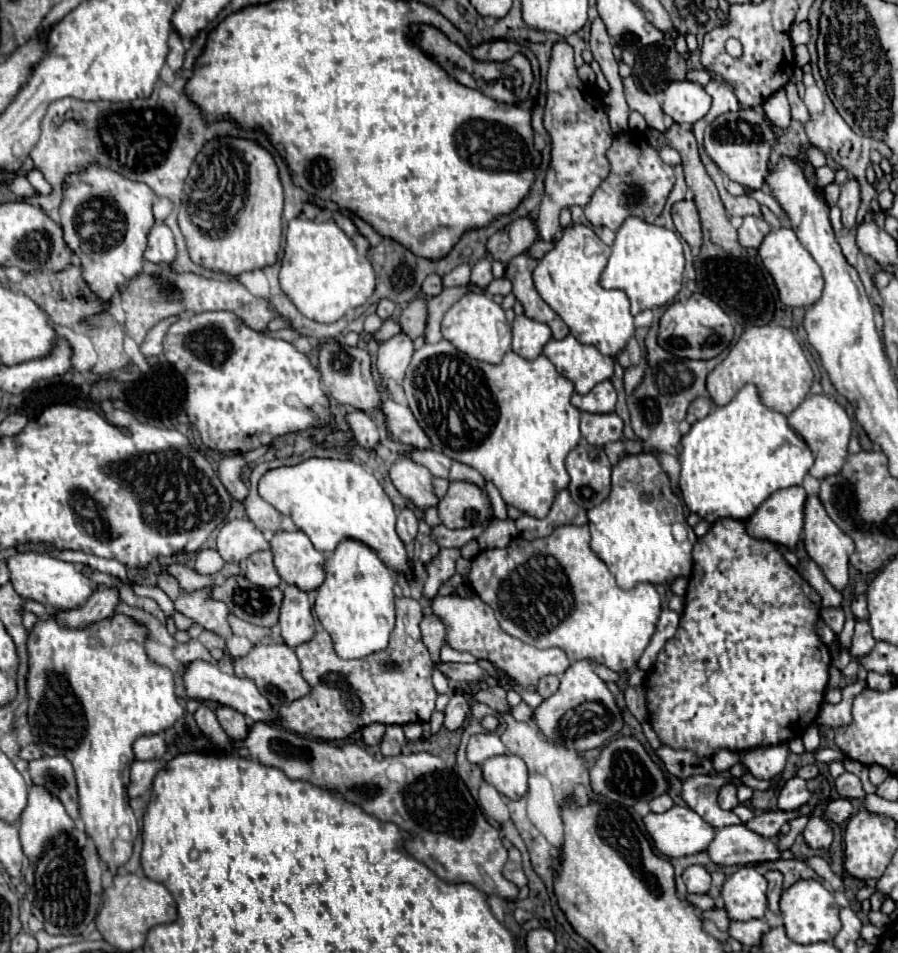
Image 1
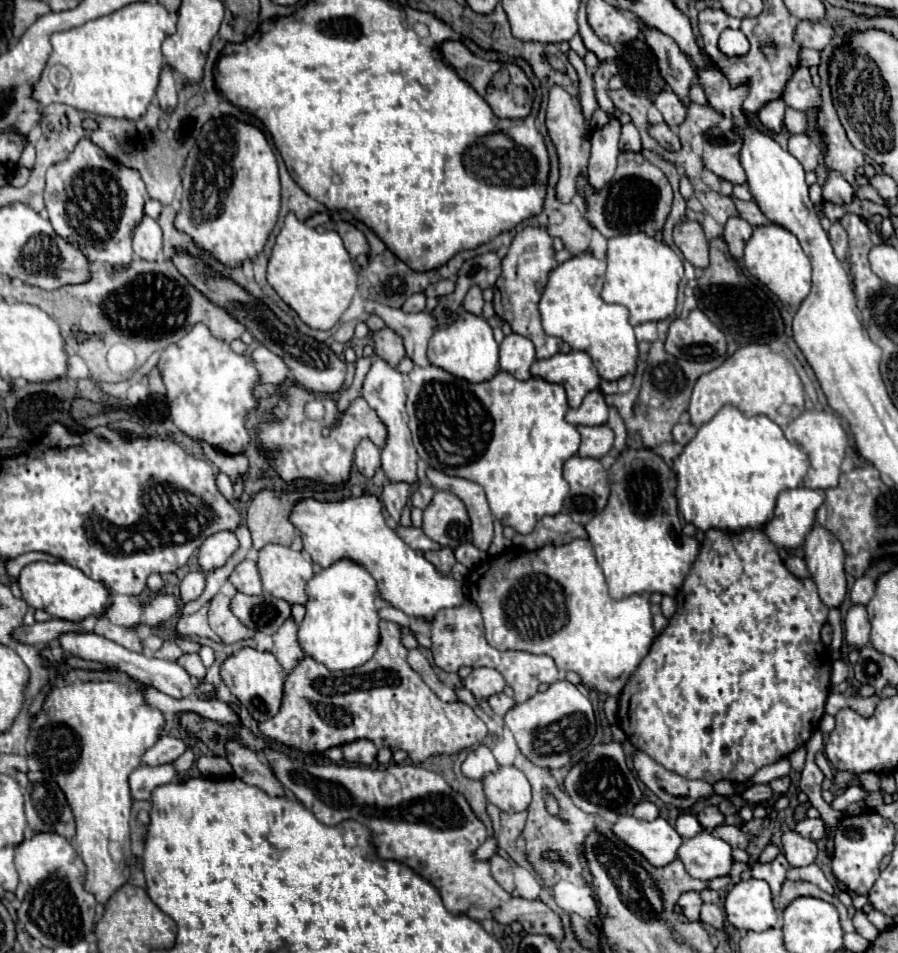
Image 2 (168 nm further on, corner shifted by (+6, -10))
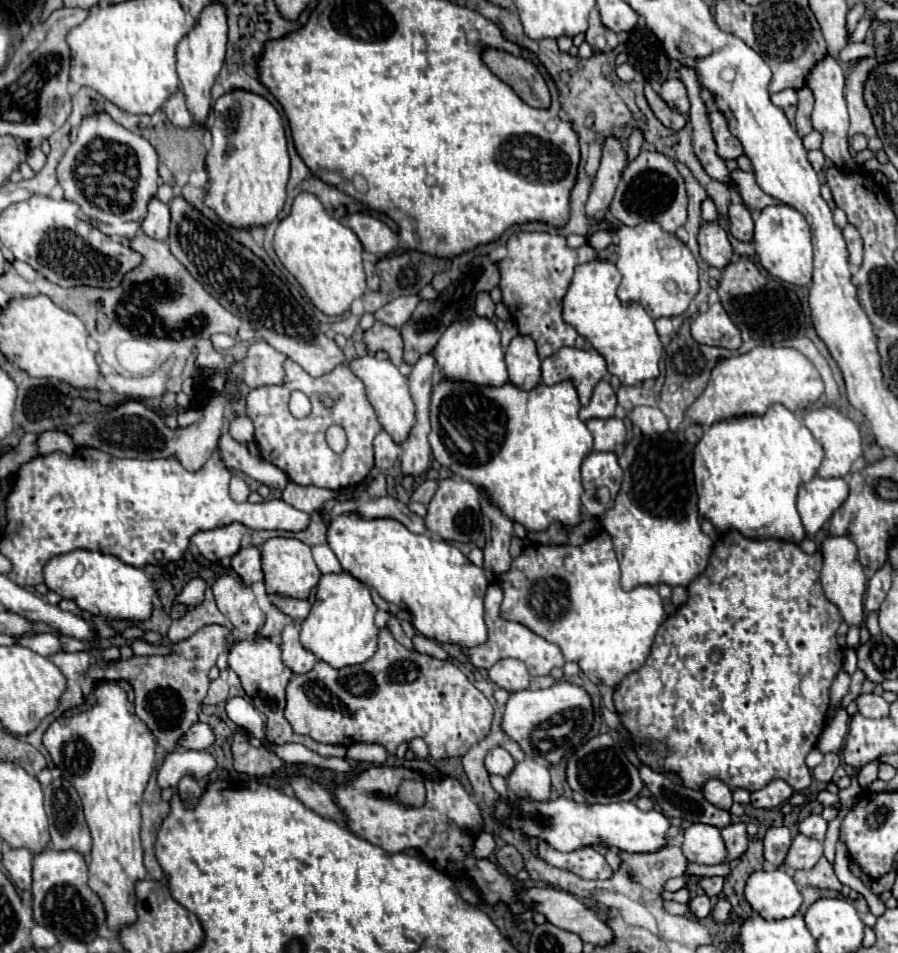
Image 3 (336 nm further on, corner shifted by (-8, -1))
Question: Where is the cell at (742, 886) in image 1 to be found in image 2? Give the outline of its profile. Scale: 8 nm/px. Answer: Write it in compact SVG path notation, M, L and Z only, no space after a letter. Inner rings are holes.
M744 880L726 896L726 918L738 930L762 932L778 922L770 888L764 880Z

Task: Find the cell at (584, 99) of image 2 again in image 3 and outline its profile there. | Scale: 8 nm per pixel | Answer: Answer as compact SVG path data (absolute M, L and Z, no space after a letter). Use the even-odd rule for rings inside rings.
M654 221L640 223L636 227L596 223L596 229L614 229L618 237L618 261L616 267L622 275L618 287L618 299L622 305L640 303L652 319L682 315L690 301L696 297L698 285L698 263L690 249L672 233L662 231Z

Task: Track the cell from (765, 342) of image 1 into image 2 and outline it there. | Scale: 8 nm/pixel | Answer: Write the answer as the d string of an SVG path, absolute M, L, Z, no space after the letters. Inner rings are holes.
M746 344L738 348L730 358L726 358L724 364L698 378L688 408L690 422L694 426L706 424L724 404L736 406L746 416L758 416L758 414L768 416L770 420L776 420L780 428L786 428L790 420L794 420L804 412L802 380L794 364L784 354L774 352L768 344ZM782 404L790 406L788 416L782 416L778 412Z

